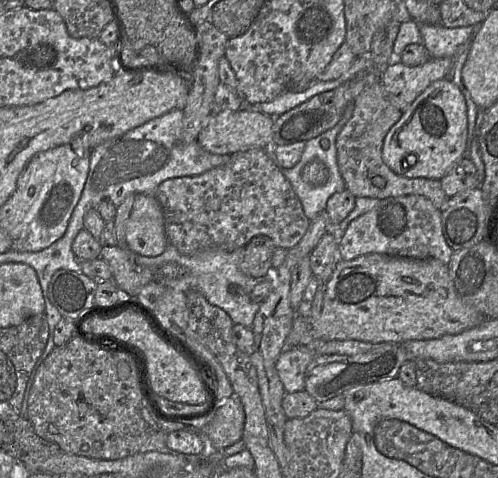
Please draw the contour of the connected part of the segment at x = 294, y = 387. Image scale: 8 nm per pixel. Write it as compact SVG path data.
M297 347L280 354L276 371L286 394L305 391L307 373L317 356L320 355L308 347Z

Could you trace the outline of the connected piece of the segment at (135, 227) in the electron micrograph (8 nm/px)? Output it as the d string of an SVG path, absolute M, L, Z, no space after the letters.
M154 193L136 194L126 223L125 245L143 256L158 256L166 249L163 212Z

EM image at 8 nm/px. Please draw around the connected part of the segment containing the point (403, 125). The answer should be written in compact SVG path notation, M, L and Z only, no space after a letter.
M441 79L428 86L389 130L383 142L382 159L399 176L441 180L464 158L467 137L465 98L458 86Z

